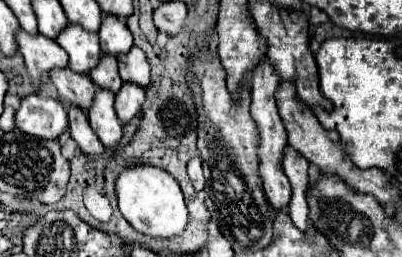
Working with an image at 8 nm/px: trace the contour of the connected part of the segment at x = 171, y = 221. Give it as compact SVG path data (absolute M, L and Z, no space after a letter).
M138 164L124 168L116 178L116 194L120 212L142 234L154 238L170 238L180 234L188 224L188 210L178 182L172 178L172 174L158 166Z

